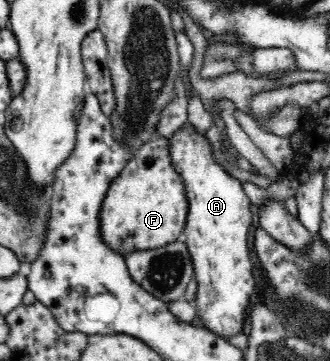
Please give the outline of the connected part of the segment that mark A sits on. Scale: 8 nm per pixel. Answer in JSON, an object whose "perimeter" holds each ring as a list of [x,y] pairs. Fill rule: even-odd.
{"perimeter":[[[188,121],[168,139],[170,143],[170,163],[174,171],[182,178],[182,185],[186,191],[188,214],[182,237],[190,253],[194,275],[198,283],[195,301],[200,308],[200,316],[206,326],[220,337],[230,336],[242,332],[244,320],[249,315],[250,296],[254,288],[254,274],[252,274],[252,260],[248,247],[248,234],[255,217],[250,206],[252,203],[242,188],[242,182],[230,174],[216,160],[212,145],[206,134],[196,131]]]}

